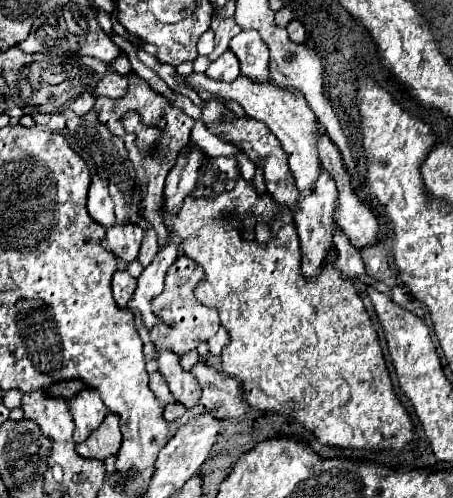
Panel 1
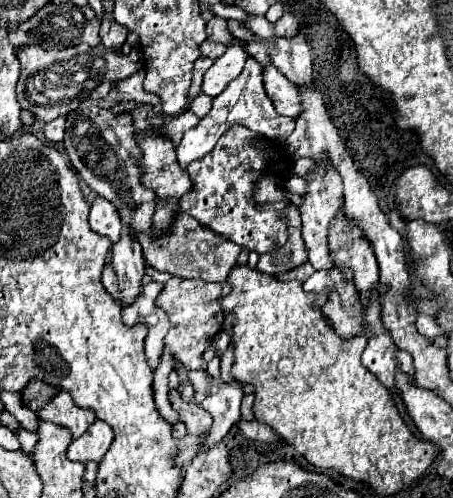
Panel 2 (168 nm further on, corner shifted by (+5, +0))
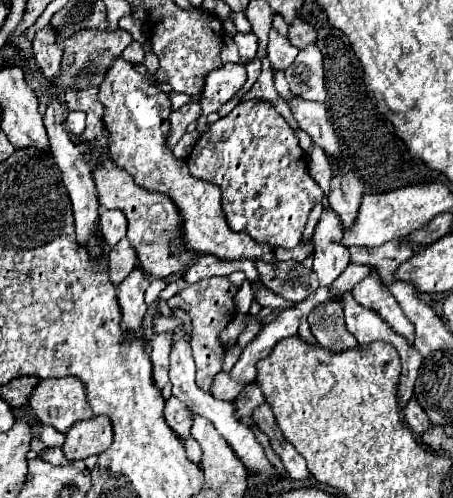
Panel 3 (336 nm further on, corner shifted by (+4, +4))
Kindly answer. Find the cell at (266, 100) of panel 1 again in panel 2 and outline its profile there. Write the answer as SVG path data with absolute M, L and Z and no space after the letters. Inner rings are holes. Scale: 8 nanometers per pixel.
M315 163L315 177L311 181L307 181L309 187L309 195L305 195L303 199L303 207L301 207L301 219L303 219L303 239L309 251L309 263L319 271L319 269L333 269L333 257L329 251L329 225L331 221L337 217L337 213L343 207L343 183L339 179L339 173L333 167L325 167L325 165L317 165Z

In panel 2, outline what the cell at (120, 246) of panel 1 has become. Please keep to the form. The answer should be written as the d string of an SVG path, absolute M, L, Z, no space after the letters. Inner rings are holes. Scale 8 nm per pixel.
M123 235L121 241L113 245L111 255L113 255L111 263L119 277L119 289L121 289L119 301L123 307L129 307L141 295L145 277L145 259L141 245L129 235Z

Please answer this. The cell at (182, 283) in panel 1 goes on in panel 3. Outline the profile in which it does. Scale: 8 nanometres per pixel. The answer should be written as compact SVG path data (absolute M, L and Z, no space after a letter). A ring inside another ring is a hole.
M204 277L204 279L196 281L196 283L188 285L180 293L176 293L172 299L168 299L168 307L186 311L190 321L192 321L190 345L192 345L192 357L196 361L196 383L204 391L210 389L210 383L212 383L214 375L222 367L224 347L218 341L218 335L222 333L222 329L228 325L228 321L236 313L236 309L234 309L234 295L236 295L236 291L238 291L238 287L232 285L228 281L228 277Z

